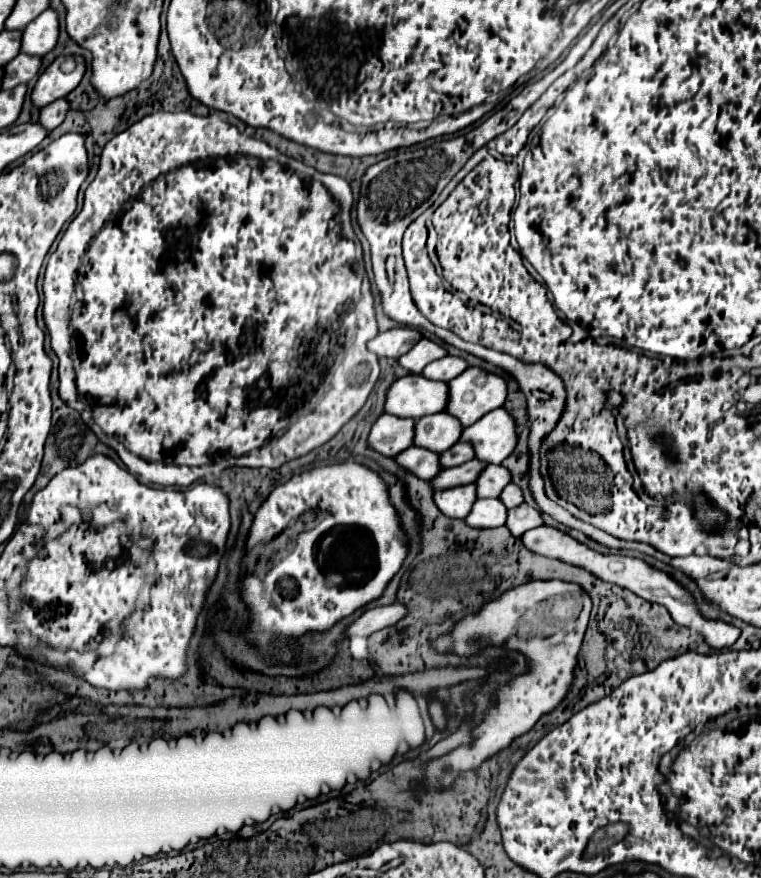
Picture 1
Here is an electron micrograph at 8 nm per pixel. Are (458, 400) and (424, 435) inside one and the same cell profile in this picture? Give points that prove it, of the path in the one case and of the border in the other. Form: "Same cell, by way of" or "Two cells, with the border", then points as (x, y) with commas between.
Two cells, with the border (444, 411), (445, 413), (448, 413), (449, 415), (452, 415), (453, 417), (459, 419), (461, 425), (463, 425), (464, 428)

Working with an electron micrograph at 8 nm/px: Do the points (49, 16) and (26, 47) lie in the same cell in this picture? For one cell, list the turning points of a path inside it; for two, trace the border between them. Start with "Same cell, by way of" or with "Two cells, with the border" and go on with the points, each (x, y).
Same cell, by way of (37, 31)

